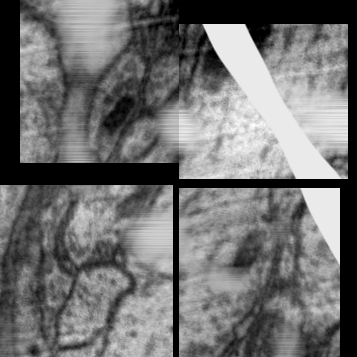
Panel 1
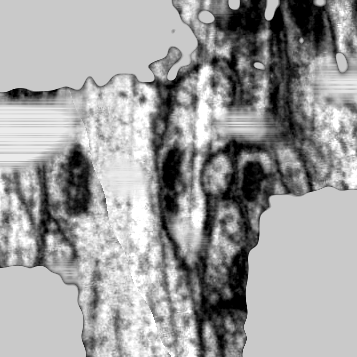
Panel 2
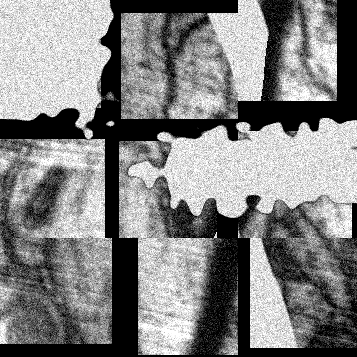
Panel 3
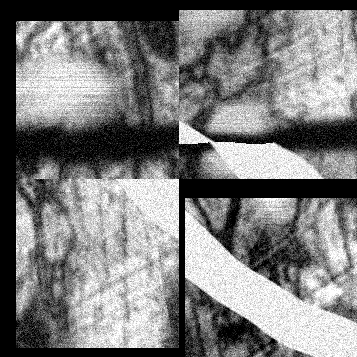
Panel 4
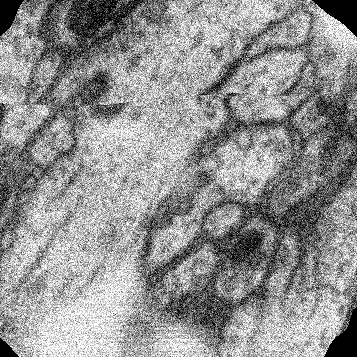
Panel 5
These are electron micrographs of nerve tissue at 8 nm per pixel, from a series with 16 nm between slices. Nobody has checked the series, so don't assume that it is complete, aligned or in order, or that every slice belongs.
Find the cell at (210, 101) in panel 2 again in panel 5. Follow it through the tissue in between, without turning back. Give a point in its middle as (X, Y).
(231, 173)

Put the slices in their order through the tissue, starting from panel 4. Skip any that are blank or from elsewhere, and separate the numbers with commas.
4, 1, 3, 5, 2

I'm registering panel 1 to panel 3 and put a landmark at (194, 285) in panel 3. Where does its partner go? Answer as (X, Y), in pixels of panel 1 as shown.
(218, 135)

